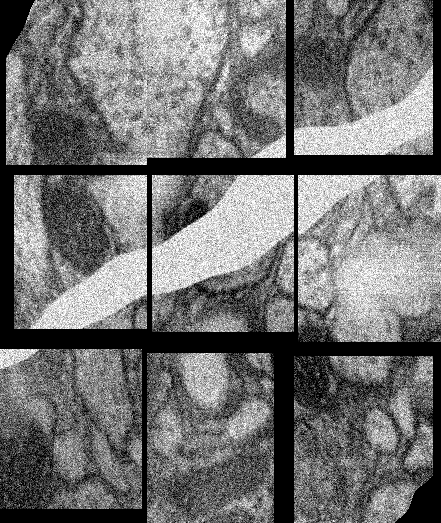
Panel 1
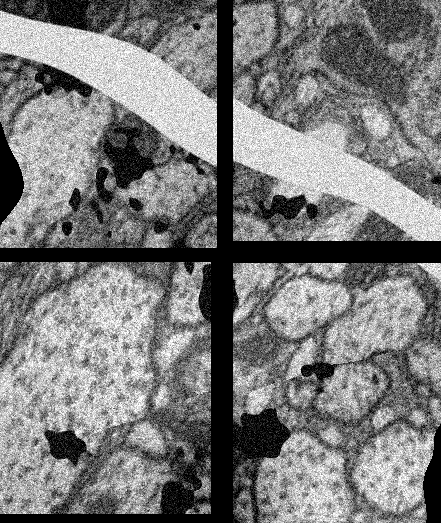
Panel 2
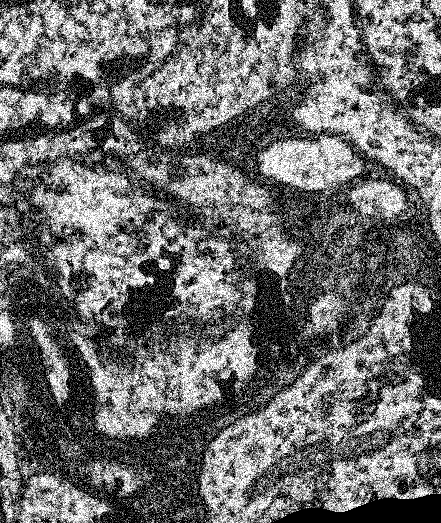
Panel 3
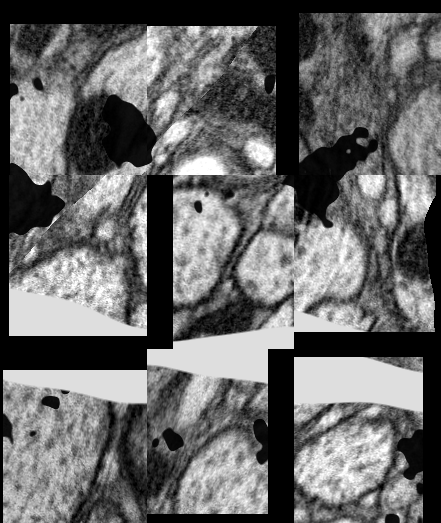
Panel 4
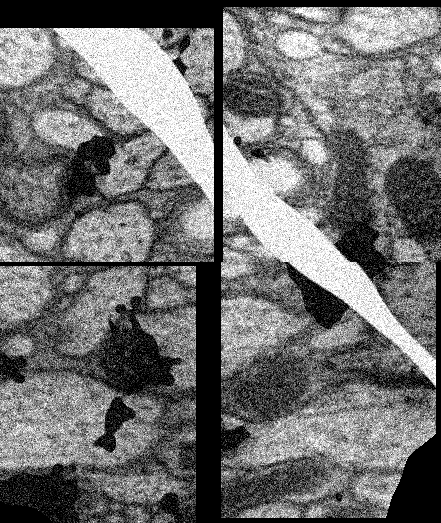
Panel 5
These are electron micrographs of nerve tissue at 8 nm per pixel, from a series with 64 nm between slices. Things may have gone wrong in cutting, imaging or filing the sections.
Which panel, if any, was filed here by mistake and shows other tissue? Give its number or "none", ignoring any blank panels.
3

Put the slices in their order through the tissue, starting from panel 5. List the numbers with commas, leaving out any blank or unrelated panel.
5, 4, 2, 1

